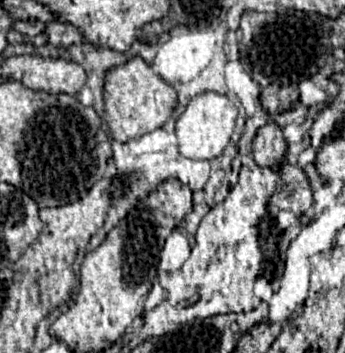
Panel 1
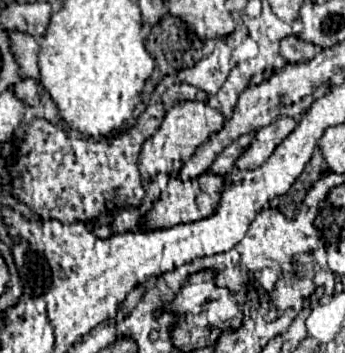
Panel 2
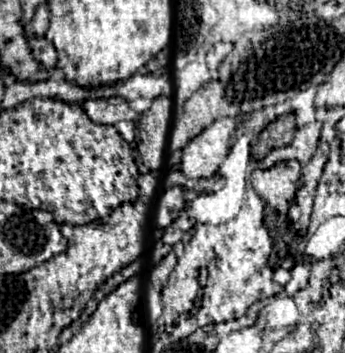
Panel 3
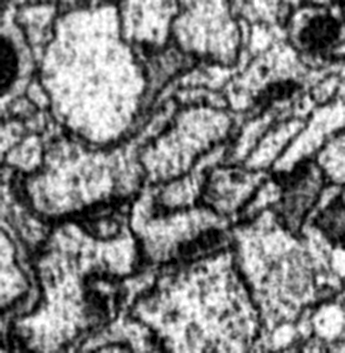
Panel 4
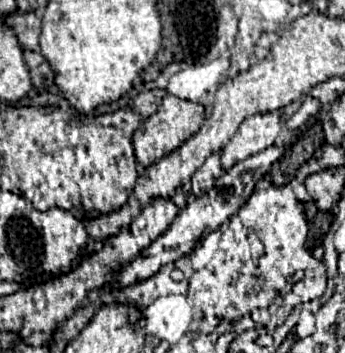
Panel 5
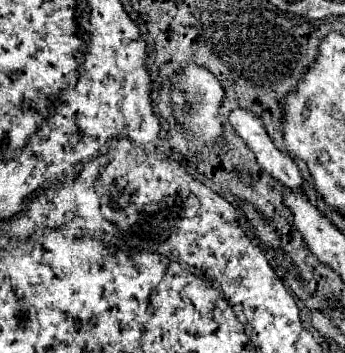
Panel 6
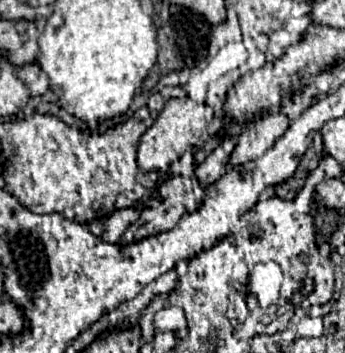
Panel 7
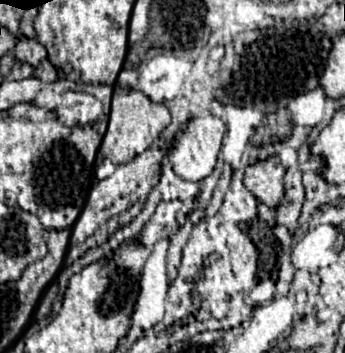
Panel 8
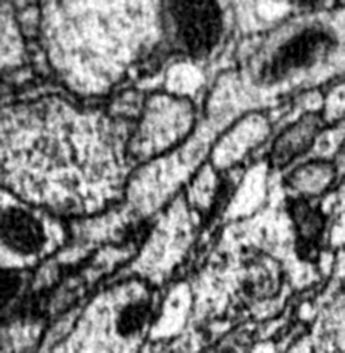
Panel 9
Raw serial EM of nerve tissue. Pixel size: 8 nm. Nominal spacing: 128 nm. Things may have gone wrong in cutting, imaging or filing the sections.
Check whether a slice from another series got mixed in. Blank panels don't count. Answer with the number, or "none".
6

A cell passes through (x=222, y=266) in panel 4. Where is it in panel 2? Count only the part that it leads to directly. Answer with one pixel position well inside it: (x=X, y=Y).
(x=203, y=311)

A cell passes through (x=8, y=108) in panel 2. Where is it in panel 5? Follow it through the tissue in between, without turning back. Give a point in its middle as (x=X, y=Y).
(x=7, y=79)

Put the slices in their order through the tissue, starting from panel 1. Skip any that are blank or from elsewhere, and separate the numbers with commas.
1, 8, 3, 9, 5, 7, 2, 4

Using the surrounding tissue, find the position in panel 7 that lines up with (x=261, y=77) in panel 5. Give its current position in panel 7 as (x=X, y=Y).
(x=261, y=77)

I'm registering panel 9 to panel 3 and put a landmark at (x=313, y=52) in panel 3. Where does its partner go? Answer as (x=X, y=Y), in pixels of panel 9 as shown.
(x=325, y=44)

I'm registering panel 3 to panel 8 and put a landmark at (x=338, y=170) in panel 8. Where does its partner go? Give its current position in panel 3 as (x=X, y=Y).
(x=337, y=162)

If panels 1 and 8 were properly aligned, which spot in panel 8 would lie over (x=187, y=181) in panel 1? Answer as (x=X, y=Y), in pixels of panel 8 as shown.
(x=169, y=194)

